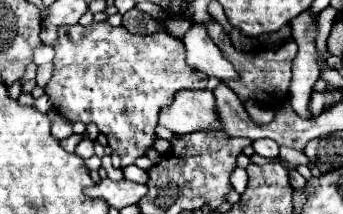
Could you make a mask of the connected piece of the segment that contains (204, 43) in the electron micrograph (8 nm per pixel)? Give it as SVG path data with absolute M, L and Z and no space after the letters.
M194 23L182 41L186 47L186 63L190 67L204 71L206 75L214 75L220 81L238 79L238 73L234 71L232 63L222 57L220 49L208 37L204 23Z

